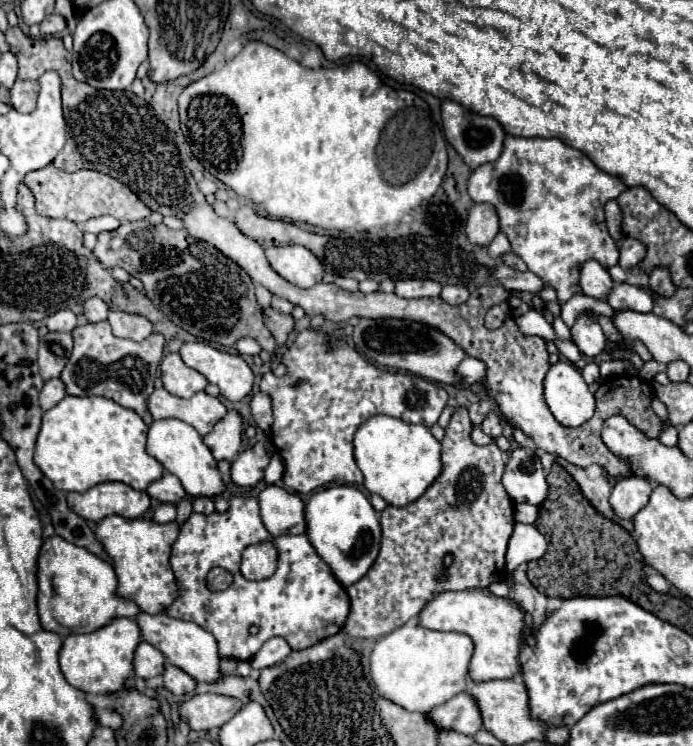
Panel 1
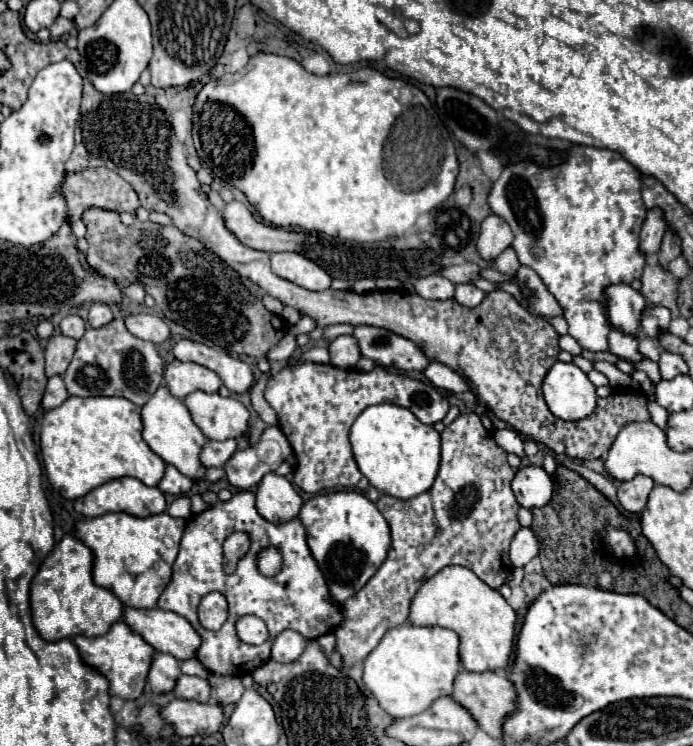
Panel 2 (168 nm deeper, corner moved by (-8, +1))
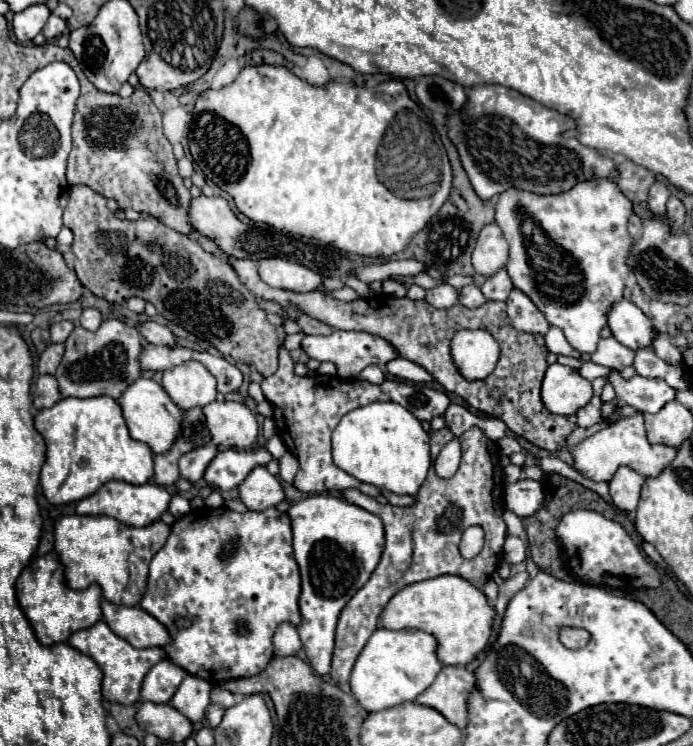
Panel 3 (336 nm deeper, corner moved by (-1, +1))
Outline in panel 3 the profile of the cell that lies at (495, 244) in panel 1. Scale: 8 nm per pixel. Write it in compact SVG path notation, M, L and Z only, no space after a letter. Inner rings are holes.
M500 268L496 274L488 276L486 282L480 286L482 294L484 294L488 300L506 300L512 288L514 288L514 286L512 286L512 280L510 280L506 268Z

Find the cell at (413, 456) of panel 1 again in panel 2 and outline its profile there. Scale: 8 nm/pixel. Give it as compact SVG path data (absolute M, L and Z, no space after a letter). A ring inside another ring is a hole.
M377 404L365 408L349 428L353 458L361 474L383 494L409 500L427 492L439 470L439 432L419 422L407 408Z

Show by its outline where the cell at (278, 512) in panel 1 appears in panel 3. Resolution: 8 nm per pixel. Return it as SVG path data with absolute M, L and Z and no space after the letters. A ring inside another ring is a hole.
M264 466L254 468L238 490L240 490L240 500L246 504L248 510L254 512L262 512L286 500L280 480L272 476Z

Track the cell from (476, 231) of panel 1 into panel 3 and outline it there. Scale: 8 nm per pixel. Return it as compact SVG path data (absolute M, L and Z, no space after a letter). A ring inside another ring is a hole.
M488 224L482 228L476 248L472 252L472 264L478 274L492 276L496 270L506 266L508 260L508 242L502 236L498 224Z

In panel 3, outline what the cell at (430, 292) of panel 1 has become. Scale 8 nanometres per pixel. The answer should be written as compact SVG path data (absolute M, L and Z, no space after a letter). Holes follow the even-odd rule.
M442 284L438 288L430 288L426 290L426 298L428 304L432 304L434 308L450 308L454 304L458 304L458 290L452 288L450 284Z

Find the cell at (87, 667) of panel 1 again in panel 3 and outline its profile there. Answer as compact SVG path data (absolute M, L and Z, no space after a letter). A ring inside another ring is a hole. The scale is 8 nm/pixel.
M104 620L96 622L94 626L86 628L86 630L80 630L80 632L74 632L68 640L70 646L74 646L76 650L80 650L82 654L90 656L98 668L102 670L104 674L104 680L102 680L102 696L110 702L118 702L118 704L134 704L138 702L140 698L140 686L142 686L142 680L146 676L146 672L160 660L168 658L166 652L162 648L134 648L130 646L124 638L116 636L108 624Z

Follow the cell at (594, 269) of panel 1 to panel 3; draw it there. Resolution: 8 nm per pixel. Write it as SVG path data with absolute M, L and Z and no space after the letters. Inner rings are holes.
M622 298L618 304L612 306L608 314L608 328L612 330L612 336L634 350L648 348L650 336L654 336L656 328L648 320L648 316L632 302Z

